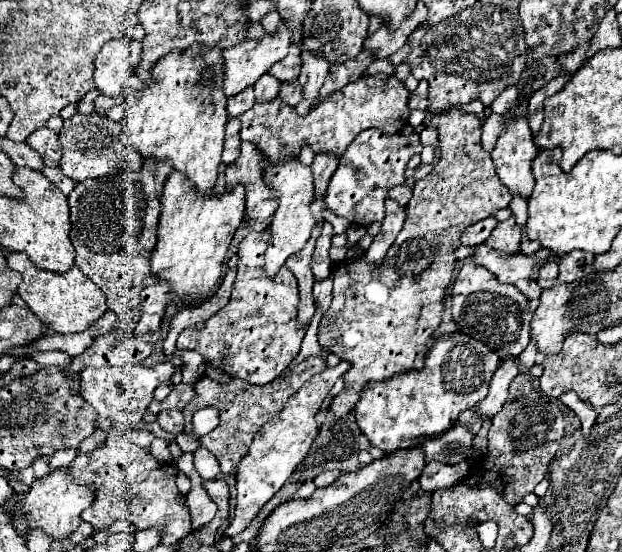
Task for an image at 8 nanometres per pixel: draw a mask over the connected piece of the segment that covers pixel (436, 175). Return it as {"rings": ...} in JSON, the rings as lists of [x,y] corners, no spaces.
{"rings":[[[449,111],[441,115],[427,115],[423,125],[435,127],[441,139],[441,161],[435,169],[421,181],[415,181],[411,201],[407,203],[407,219],[405,227],[399,231],[395,243],[389,247],[381,266],[367,263],[363,255],[354,262],[343,267],[343,263],[333,269],[333,303],[327,313],[323,313],[321,327],[319,327],[319,343],[327,347],[331,353],[341,357],[343,361],[351,363],[351,369],[343,375],[345,379],[345,393],[333,397],[329,411],[339,419],[349,413],[357,401],[359,393],[369,381],[385,381],[393,375],[421,369],[423,357],[429,349],[425,345],[431,339],[431,333],[441,323],[443,311],[443,297],[447,285],[453,281],[453,267],[455,257],[453,251],[459,247],[459,233],[489,215],[497,209],[503,209],[511,201],[511,191],[499,183],[491,155],[481,147],[481,119],[477,115]]]}

